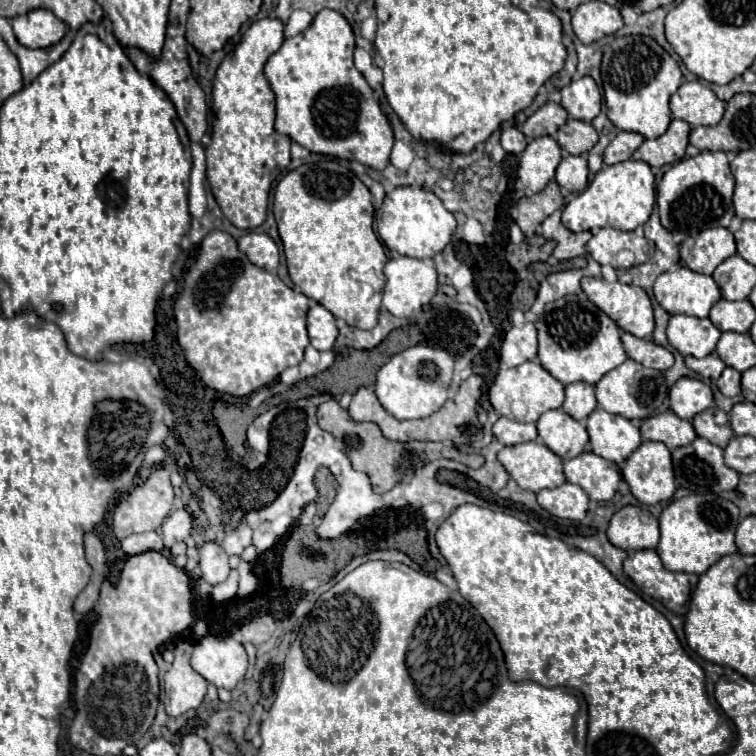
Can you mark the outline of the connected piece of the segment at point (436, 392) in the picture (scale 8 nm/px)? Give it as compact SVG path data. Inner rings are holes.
M414 345L394 355L386 365L376 373L374 393L380 405L396 419L424 419L436 413L448 393L448 385L452 379L454 359L444 349L434 349L426 345Z

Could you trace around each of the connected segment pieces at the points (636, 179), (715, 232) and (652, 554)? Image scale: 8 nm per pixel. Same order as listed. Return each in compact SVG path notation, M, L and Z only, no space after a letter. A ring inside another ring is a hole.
M628 159L624 163L616 163L616 165L604 165L592 179L592 183L578 195L574 197L562 211L562 223L564 227L568 227L570 231L578 233L578 231L590 231L590 229L600 229L600 227L614 227L618 231L634 231L638 225L644 225L654 209L656 203L656 183L654 183L654 175L650 171L650 165L644 161L634 161Z
M724 227L704 229L680 243L680 263L704 275L712 275L712 271L734 253L734 235Z
M654 549L634 551L632 557L626 557L624 573L636 583L638 589L658 599L668 611L678 615L686 613L682 607L690 601L696 575L666 571Z

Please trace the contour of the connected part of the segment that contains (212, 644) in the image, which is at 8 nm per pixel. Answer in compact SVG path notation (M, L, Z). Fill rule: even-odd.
M202 637L192 653L192 667L212 685L232 691L246 675L248 655L232 637Z

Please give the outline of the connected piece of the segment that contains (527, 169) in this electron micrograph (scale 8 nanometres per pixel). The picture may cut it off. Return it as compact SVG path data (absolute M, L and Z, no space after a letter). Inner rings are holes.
M538 137L528 143L520 165L518 179L530 193L542 191L546 183L554 177L554 171L562 159L562 149L552 137Z

